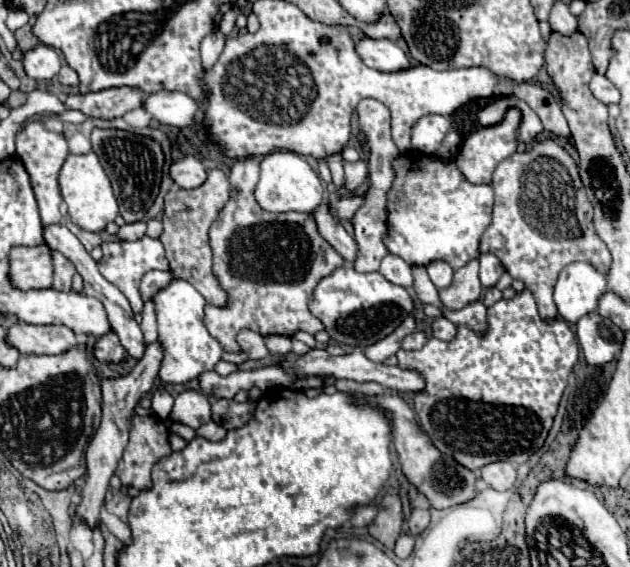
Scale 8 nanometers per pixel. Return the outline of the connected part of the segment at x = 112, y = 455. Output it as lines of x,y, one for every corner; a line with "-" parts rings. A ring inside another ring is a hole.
153,343
145,349
143,359
133,367
133,371
127,377
119,377
119,379
101,379
101,389
103,389
103,417
101,417
101,425
95,431
89,447
87,447
87,479
85,479
85,487
83,487
83,501
77,507
77,515
75,519
79,521
87,521
91,527
97,525
99,521
99,513
103,509
103,501
105,501
105,493
109,489
109,479
115,473
115,467
123,455
123,449
129,441
129,429
131,429
131,419
135,415
135,407
139,403
139,399
151,391
155,377
159,373
159,365
163,359
163,351
159,343

